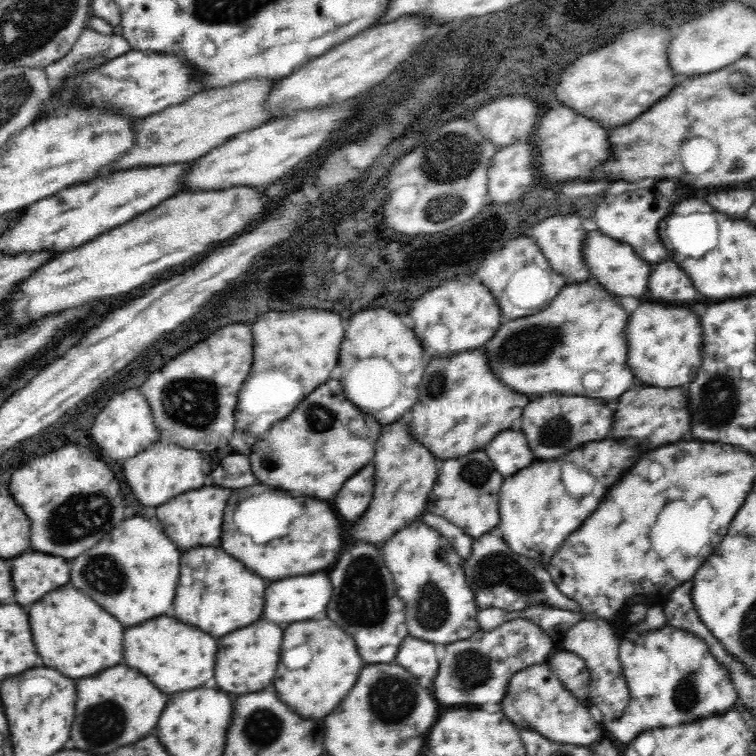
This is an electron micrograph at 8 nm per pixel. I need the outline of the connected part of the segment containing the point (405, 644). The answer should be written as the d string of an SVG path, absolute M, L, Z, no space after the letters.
M408 635L397 650L394 663L408 670L416 678L433 678L439 667L436 644Z

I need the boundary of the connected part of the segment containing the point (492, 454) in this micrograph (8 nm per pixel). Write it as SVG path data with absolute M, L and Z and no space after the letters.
M522 430L500 432L486 446L486 456L504 478L510 478L510 474L516 474L520 468L526 468L535 461Z

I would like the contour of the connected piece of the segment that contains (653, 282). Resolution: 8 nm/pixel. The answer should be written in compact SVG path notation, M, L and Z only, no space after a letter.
M662 262L654 267L654 274L649 276L650 290L646 292L648 298L652 302L682 302L682 304L692 304L692 302L698 302L702 296L694 290L692 282L688 280L688 276L676 268L674 262Z

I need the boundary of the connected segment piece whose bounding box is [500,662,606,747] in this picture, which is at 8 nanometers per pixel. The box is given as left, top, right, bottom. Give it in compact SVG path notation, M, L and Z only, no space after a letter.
M548 662L530 665L513 674L500 706L506 710L506 718L510 718L514 724L524 724L526 728L536 730L554 743L588 747L606 734L599 730L598 722L594 722L588 707L580 704L564 688L563 682L551 671Z

